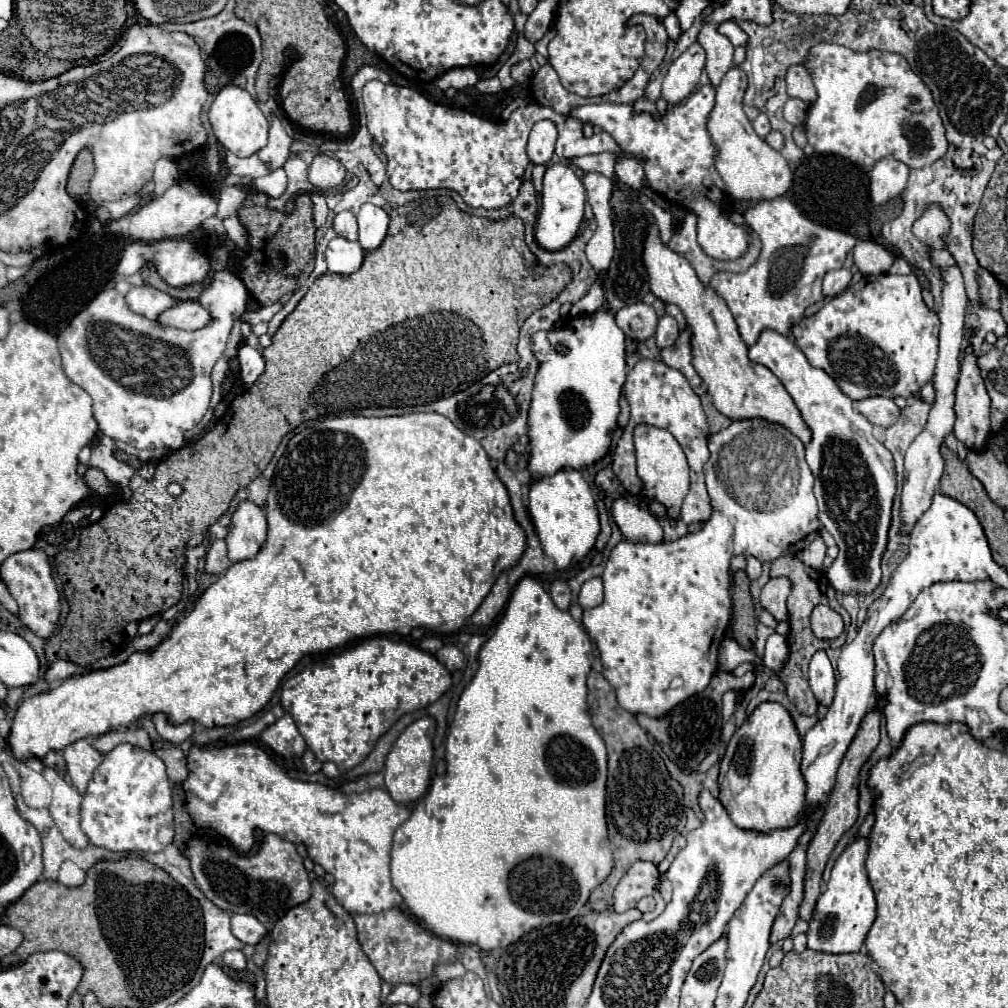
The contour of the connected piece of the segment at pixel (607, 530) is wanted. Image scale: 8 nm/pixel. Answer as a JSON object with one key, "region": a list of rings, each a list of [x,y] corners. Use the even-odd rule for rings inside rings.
{"region":[[[599,496],[597,498],[597,506],[599,510],[599,518],[600,518],[600,533],[596,540],[596,548],[599,551],[603,551],[605,548],[610,536],[611,536],[611,525],[609,515],[605,508],[604,498],[603,496]]]}

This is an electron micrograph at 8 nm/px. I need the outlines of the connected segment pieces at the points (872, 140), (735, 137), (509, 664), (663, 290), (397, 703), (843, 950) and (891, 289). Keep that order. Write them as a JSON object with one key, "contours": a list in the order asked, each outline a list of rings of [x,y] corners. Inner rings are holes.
{"contours":[[[[817,44],[811,48],[811,54],[809,54],[809,60],[805,62],[805,66],[811,70],[813,82],[817,88],[817,100],[809,108],[807,122],[805,122],[807,140],[815,148],[815,152],[839,154],[839,156],[859,164],[865,170],[871,170],[873,164],[887,154],[905,162],[909,168],[923,168],[923,166],[933,164],[947,152],[945,128],[937,114],[937,106],[931,98],[931,92],[921,82],[921,78],[911,72],[911,68],[903,56],[891,54],[891,52],[881,52],[881,50],[853,52],[839,44]],[[913,128],[919,128],[925,132],[923,144],[911,142],[909,132]]],[[[733,66],[723,76],[721,84],[715,88],[715,108],[709,114],[707,122],[707,130],[719,148],[715,168],[721,174],[727,192],[735,200],[753,200],[753,202],[773,200],[783,196],[791,188],[793,172],[787,160],[777,150],[773,150],[761,136],[755,134],[751,122],[743,112],[745,90],[747,90],[747,74],[739,66]]],[[[525,576],[510,597],[495,634],[483,644],[479,652],[479,670],[459,698],[457,712],[449,726],[449,736],[445,742],[445,760],[447,760],[445,774],[433,778],[429,792],[415,804],[409,820],[403,822],[393,836],[393,850],[391,850],[393,886],[403,896],[409,914],[415,916],[415,920],[435,936],[469,946],[473,944],[481,950],[505,948],[533,928],[563,922],[565,918],[577,916],[581,908],[587,904],[591,892],[609,876],[613,868],[613,856],[609,848],[607,822],[605,822],[607,752],[605,752],[605,742],[593,728],[587,706],[587,674],[591,670],[593,658],[595,658],[593,644],[585,628],[581,628],[581,624],[575,622],[569,612],[559,610],[553,604],[553,600],[543,590],[539,580]]],[[[651,224],[647,230],[643,262],[649,272],[651,292],[663,302],[677,304],[687,318],[687,326],[693,332],[693,366],[707,384],[713,406],[731,420],[763,418],[767,422],[781,424],[783,428],[791,430],[803,444],[809,444],[811,430],[805,424],[789,392],[769,368],[747,358],[747,346],[737,332],[727,304],[709,286],[703,286],[699,282],[695,270],[683,256],[671,252],[665,244],[661,244],[655,224]]],[[[373,636],[341,652],[329,654],[325,660],[305,668],[289,678],[281,688],[281,706],[293,716],[307,746],[321,762],[335,762],[341,774],[361,764],[381,734],[385,734],[403,714],[429,706],[451,686],[449,670],[429,652],[405,642],[393,642],[385,636]]],[[[859,838],[845,848],[837,858],[827,890],[819,896],[813,918],[809,922],[809,942],[807,948],[829,952],[829,954],[847,954],[857,952],[875,920],[875,896],[865,872],[867,860],[867,840]]],[[[879,274],[863,276],[861,282],[851,284],[845,292],[831,298],[817,314],[801,318],[801,322],[793,326],[791,334],[795,344],[807,356],[809,364],[825,370],[851,400],[863,400],[869,396],[907,398],[917,394],[933,378],[937,360],[939,318],[933,310],[925,306],[921,296],[921,284],[915,274]]]]}

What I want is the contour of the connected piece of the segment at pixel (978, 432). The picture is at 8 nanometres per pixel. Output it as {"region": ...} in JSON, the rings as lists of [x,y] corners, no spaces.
{"region":[[[967,348],[965,360],[961,364],[961,376],[955,390],[955,438],[969,448],[985,448],[985,440],[989,440],[989,396],[979,376],[977,358],[973,350]]]}

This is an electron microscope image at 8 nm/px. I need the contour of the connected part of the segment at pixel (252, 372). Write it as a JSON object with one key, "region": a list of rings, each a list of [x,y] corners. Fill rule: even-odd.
{"region":[[[247,342],[239,348],[239,364],[241,364],[241,380],[243,390],[251,390],[251,386],[259,380],[259,376],[265,372],[265,360],[259,350],[251,348]]]}

